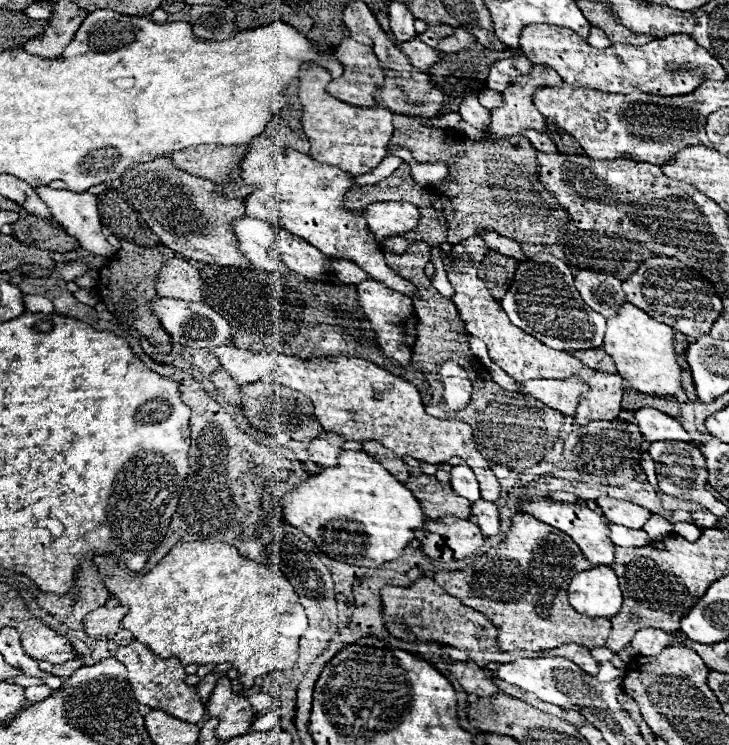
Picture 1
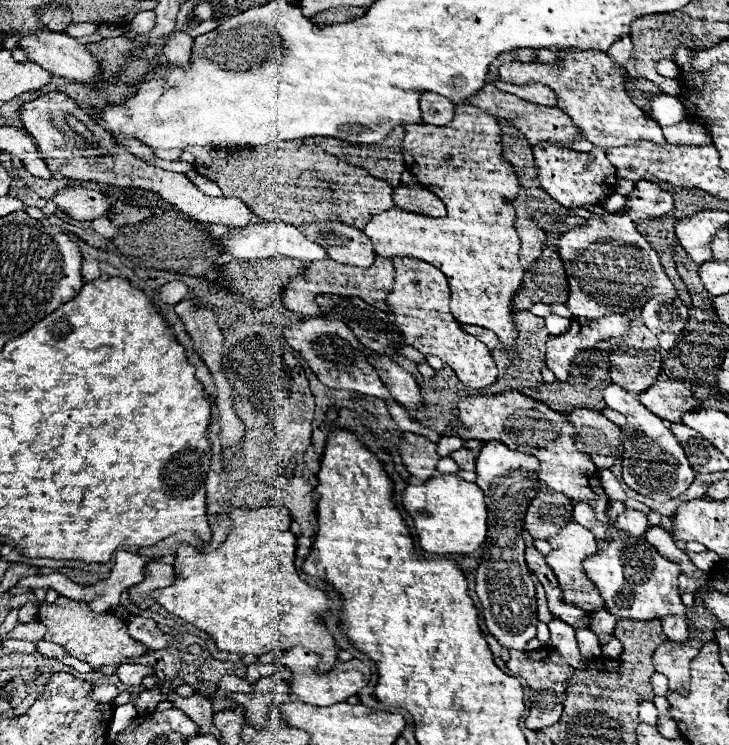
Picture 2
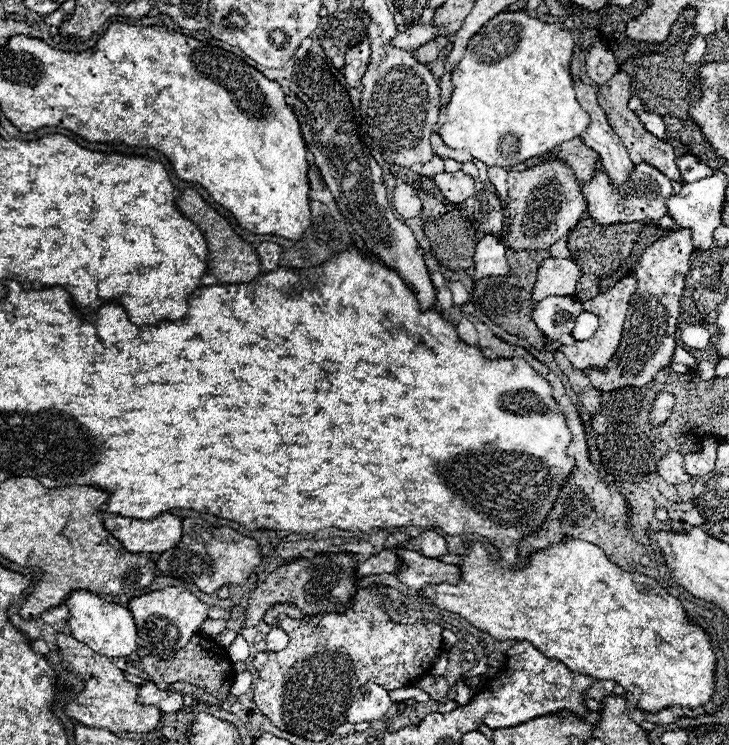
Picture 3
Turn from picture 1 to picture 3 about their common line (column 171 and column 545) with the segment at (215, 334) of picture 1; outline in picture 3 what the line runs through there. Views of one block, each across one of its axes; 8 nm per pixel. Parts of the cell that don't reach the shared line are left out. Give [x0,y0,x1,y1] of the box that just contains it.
[532,296,582,340]

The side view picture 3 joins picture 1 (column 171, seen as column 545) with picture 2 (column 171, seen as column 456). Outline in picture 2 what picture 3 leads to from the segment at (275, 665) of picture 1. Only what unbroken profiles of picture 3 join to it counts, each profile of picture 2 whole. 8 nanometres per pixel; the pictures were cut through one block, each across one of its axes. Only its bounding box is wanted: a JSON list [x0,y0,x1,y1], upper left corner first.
[150,504,340,672]

